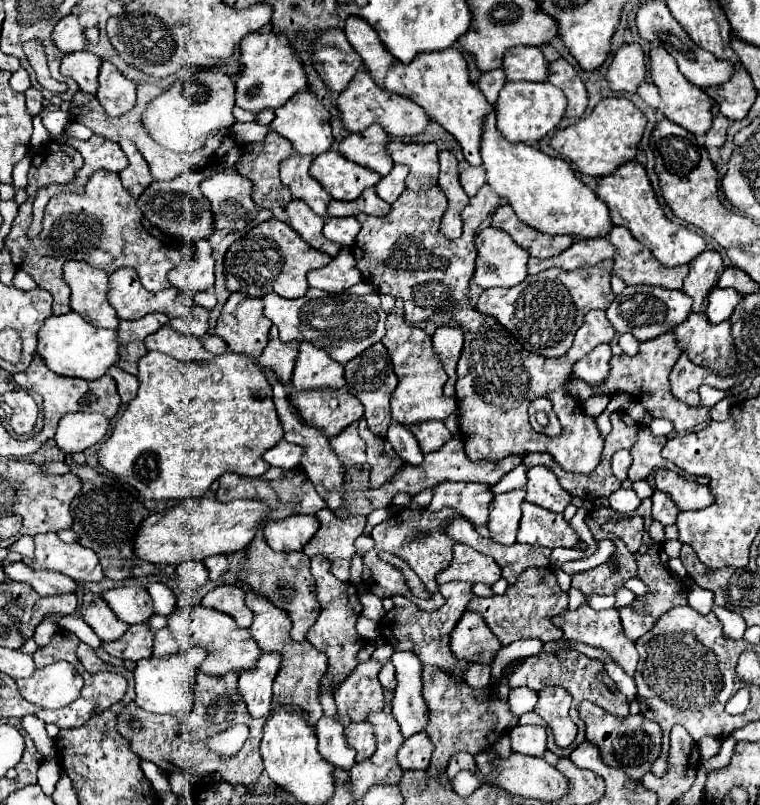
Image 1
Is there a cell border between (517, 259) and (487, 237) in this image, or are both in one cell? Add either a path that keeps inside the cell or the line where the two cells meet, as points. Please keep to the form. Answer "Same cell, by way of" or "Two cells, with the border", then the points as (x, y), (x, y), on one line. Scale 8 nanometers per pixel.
Same cell, by way of (518, 258)

